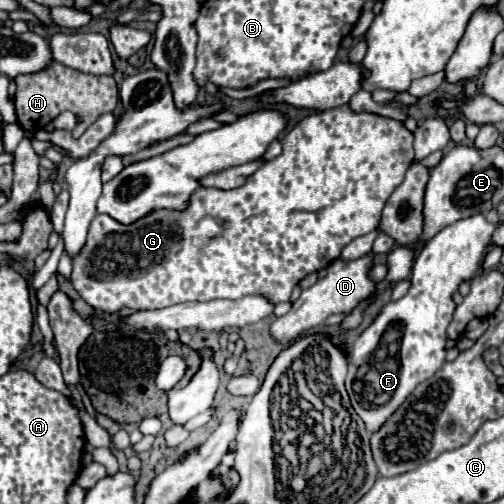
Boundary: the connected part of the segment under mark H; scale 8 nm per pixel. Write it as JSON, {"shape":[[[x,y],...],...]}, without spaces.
{"shape":[[[50,62],[50,66],[40,70],[40,74],[18,76],[16,86],[18,86],[16,94],[14,94],[16,116],[18,116],[18,124],[26,132],[38,132],[44,126],[48,126],[60,112],[72,110],[74,114],[80,116],[80,128],[74,128],[72,136],[80,138],[80,134],[84,134],[84,130],[92,122],[96,122],[96,118],[100,118],[100,114],[114,112],[120,102],[118,86],[112,76],[84,74],[84,72],[72,70],[72,68],[66,68],[58,62]]]}

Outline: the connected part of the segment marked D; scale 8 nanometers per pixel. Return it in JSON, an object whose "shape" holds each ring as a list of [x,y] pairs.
{"shape":[[[368,252],[356,260],[344,262],[344,260],[334,260],[328,270],[326,276],[322,280],[318,280],[314,286],[302,290],[300,298],[292,304],[292,310],[286,316],[280,316],[272,326],[270,332],[276,340],[288,344],[292,340],[296,340],[298,336],[310,332],[312,328],[318,328],[324,324],[324,320],[332,314],[340,314],[340,312],[350,312],[352,308],[356,308],[360,302],[368,300],[374,290],[376,290],[376,282],[370,280],[370,272],[374,268],[374,252]]]}

